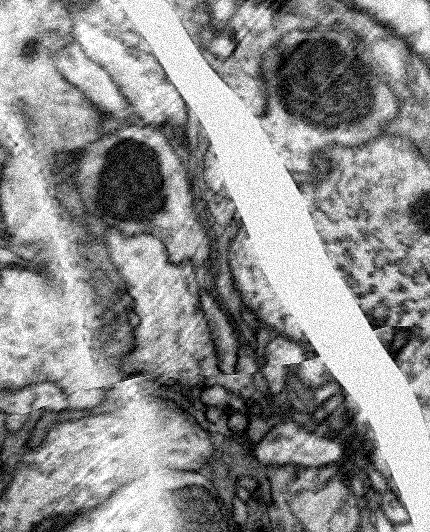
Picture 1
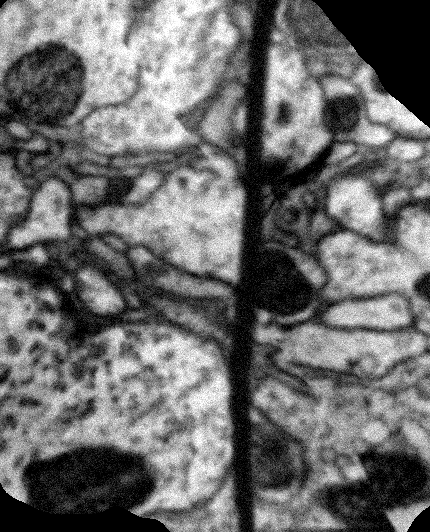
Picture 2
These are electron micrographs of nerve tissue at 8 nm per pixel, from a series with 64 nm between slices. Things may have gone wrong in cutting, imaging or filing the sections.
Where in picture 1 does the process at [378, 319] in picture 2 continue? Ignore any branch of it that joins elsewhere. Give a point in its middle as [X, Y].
[84, 73]

